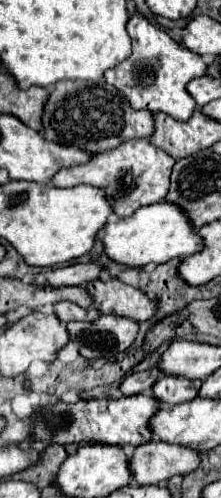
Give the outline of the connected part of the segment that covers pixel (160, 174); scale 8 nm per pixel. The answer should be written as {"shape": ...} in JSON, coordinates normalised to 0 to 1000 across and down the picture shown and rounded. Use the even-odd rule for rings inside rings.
{"shape":[[[615,277],[570,289],[543,289],[516,301],[425,313],[398,329],[281,337],[235,357],[235,369],[271,373],[271,378],[326,378],[353,369],[443,373],[480,386],[480,394],[534,434],[552,434],[552,438],[597,434],[597,426],[615,426],[624,418],[742,402],[742,394],[760,390],[760,378],[769,378],[778,333],[796,329],[796,321],[778,321],[778,313],[760,313],[742,301],[724,301],[670,285],[679,281],[661,281],[661,277],[652,281]]]}

